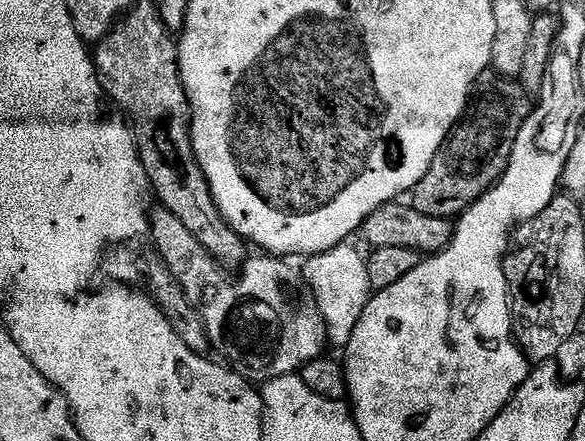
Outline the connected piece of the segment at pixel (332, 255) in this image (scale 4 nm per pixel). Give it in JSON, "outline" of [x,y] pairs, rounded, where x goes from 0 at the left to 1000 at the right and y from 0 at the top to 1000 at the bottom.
{"outline":[[[591,549],[526,583],[518,599],[518,624],[538,685],[545,685],[545,703],[562,751],[562,780],[576,794],[588,791],[600,776],[600,757],[607,757],[607,739],[614,739],[614,721],[621,721],[621,703],[634,678],[626,583]]]}

